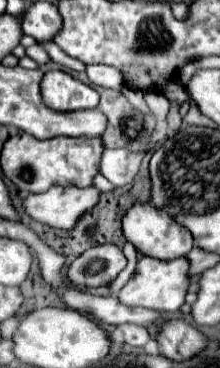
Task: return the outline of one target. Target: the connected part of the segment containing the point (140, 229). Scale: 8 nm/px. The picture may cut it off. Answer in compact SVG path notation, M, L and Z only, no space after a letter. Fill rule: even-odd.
M151 201L133 203L133 207L129 207L123 217L123 233L135 245L137 251L163 261L183 257L193 249L193 237L189 235L189 231L185 231L185 227L181 227L165 209L153 207Z

